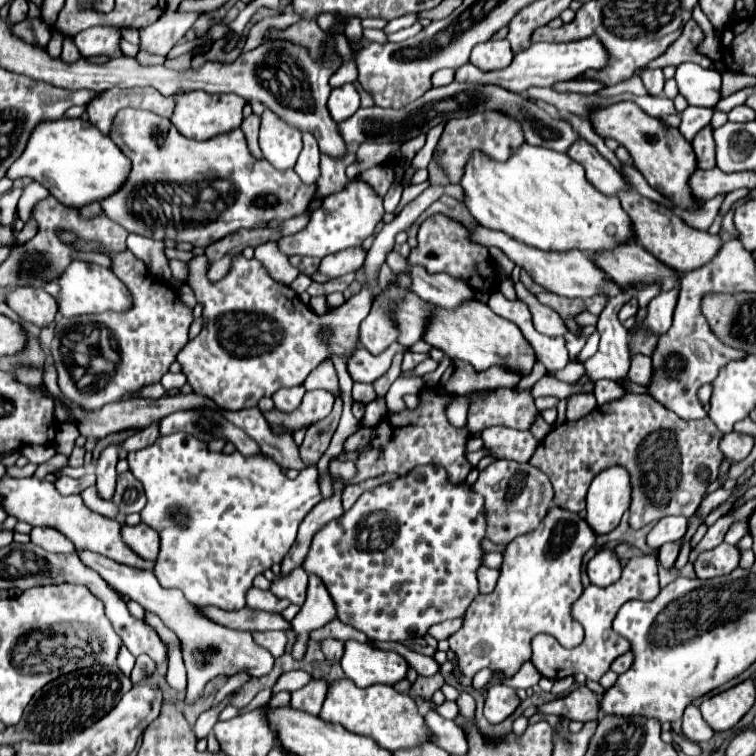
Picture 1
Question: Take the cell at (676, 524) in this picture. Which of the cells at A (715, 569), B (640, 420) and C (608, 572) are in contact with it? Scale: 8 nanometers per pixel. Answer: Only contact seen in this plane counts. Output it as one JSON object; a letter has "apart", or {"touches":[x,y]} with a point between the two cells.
{"A":"apart","B":{"touches":[670,515]},"C":"apart"}

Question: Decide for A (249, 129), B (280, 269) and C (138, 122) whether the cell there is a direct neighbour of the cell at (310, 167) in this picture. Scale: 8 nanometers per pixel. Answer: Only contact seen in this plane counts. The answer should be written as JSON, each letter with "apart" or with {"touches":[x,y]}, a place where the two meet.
{"A":"apart","B":"apart","C":{"touches":[300,178]}}

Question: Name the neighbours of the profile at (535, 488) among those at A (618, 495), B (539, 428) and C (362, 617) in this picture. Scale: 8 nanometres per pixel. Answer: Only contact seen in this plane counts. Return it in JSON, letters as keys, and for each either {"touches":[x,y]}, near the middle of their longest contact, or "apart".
{"A":"apart","B":"apart","C":{"touches":[483,508]}}

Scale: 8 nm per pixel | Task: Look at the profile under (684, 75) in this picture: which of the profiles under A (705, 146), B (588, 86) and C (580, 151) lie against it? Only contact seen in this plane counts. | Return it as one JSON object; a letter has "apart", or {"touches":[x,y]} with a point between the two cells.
{"A":"apart","B":"apart","C":"apart"}

